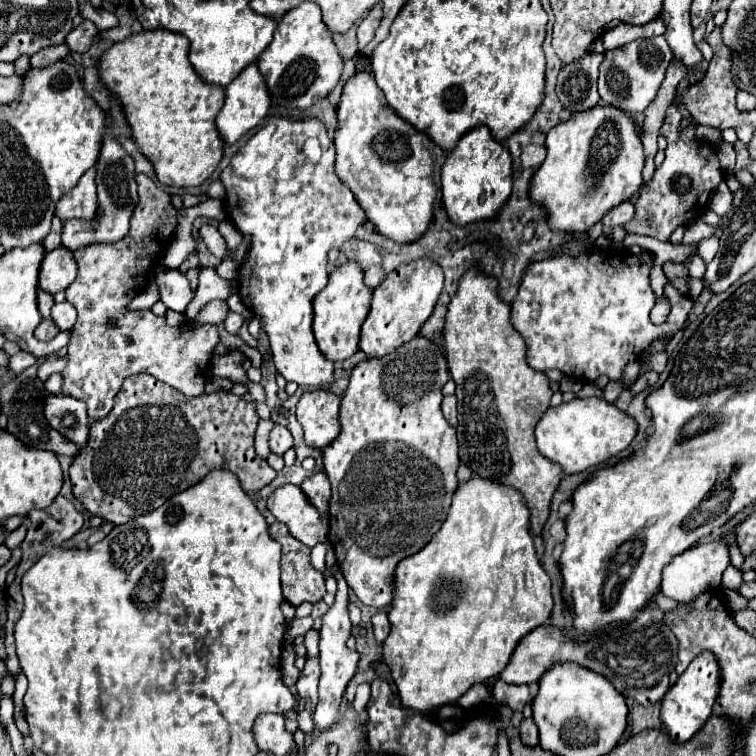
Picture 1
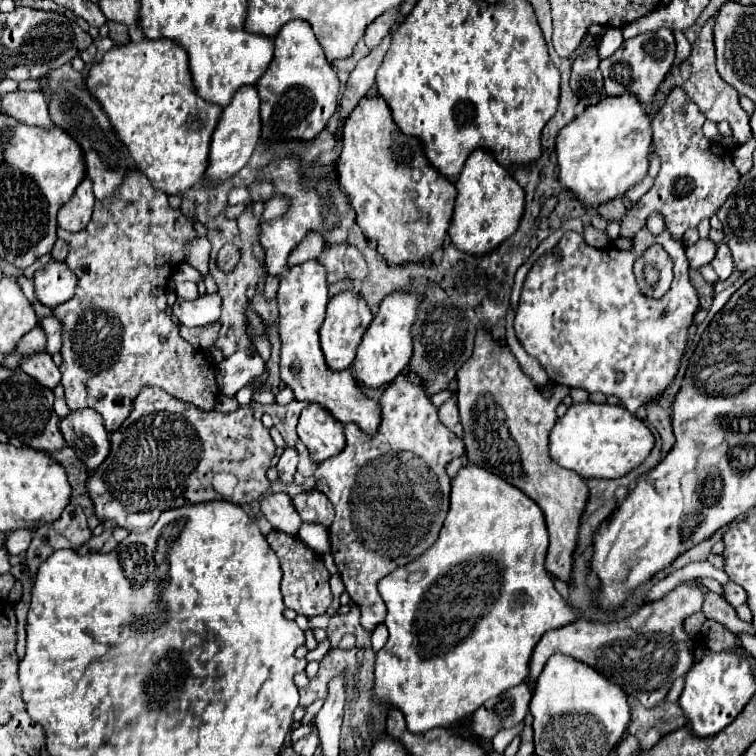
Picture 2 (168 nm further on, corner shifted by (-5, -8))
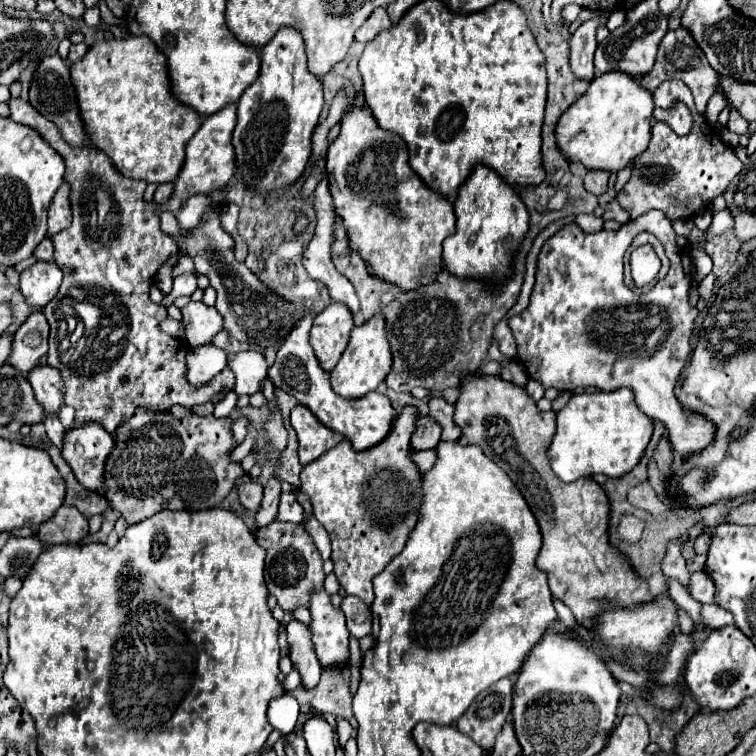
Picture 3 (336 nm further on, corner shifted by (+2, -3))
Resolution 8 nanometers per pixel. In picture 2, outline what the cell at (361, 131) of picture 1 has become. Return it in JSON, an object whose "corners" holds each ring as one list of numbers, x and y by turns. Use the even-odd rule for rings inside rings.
{"corners":[[363,98,357,108,351,112,349,120,343,126,343,152,337,162,339,186,347,194,359,228,365,238,377,244,377,252,389,264,425,264,431,260,433,252,439,250,447,238,447,230,453,220,453,204,457,190,455,186,437,174,437,170,425,160,425,152,421,144,399,132,397,124,389,114,389,106,383,98],[421,170,421,180,411,180,411,172]]}

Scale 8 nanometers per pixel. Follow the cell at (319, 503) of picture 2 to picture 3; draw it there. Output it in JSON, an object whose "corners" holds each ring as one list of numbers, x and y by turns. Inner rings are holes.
{"corners":[[292,491,282,493,280,497,280,507,278,507,278,521,290,521,290,523,300,523,302,521,302,505,298,505,296,497]]}

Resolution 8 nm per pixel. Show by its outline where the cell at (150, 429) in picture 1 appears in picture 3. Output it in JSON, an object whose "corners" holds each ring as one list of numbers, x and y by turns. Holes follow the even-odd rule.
{"corners":[[138,407,136,413,116,429,114,441,114,449,104,465,102,495,128,525,140,523,162,509,200,511,218,507,234,489,234,485,246,475,242,465,230,459,236,447,230,417,218,419,214,415,202,417,196,413,188,417,174,417,170,411,144,411,144,407]]}

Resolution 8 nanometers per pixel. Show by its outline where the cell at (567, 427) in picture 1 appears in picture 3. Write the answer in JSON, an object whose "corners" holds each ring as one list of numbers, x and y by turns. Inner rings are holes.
{"corners":[[630,389,572,395,566,407,556,413,558,427,548,447,548,457,552,471,562,481,568,483,596,473,622,477,632,471,652,437,652,419,636,407,632,397]]}

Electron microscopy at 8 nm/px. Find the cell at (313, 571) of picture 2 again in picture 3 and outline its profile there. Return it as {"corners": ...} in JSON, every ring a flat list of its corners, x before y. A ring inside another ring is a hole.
{"corners":[[272,521,268,527,256,531,258,543,266,549,266,583,270,595,278,599,278,605,284,611,294,611,298,607,308,607,312,591,324,589,324,571,322,559,316,551,310,535,296,523]]}

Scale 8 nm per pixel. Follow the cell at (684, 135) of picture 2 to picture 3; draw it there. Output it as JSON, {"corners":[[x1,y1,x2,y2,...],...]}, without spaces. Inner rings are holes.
{"corners":[[664,81,654,91,654,107,666,109,666,107,672,107,674,101,684,101,690,107,694,125,688,135,680,137,666,123,654,121,648,149,640,157,636,157,634,173,630,181,616,195,618,205,630,213,630,219,636,219,652,209,662,211,672,221,690,219,702,209,710,207,710,203,724,193,728,183,742,169,742,163,734,155,734,149,726,145,720,139,720,135,706,123,704,115,696,111,692,91,688,91,688,87,680,81],[646,171,650,173,648,177,646,177]]}

